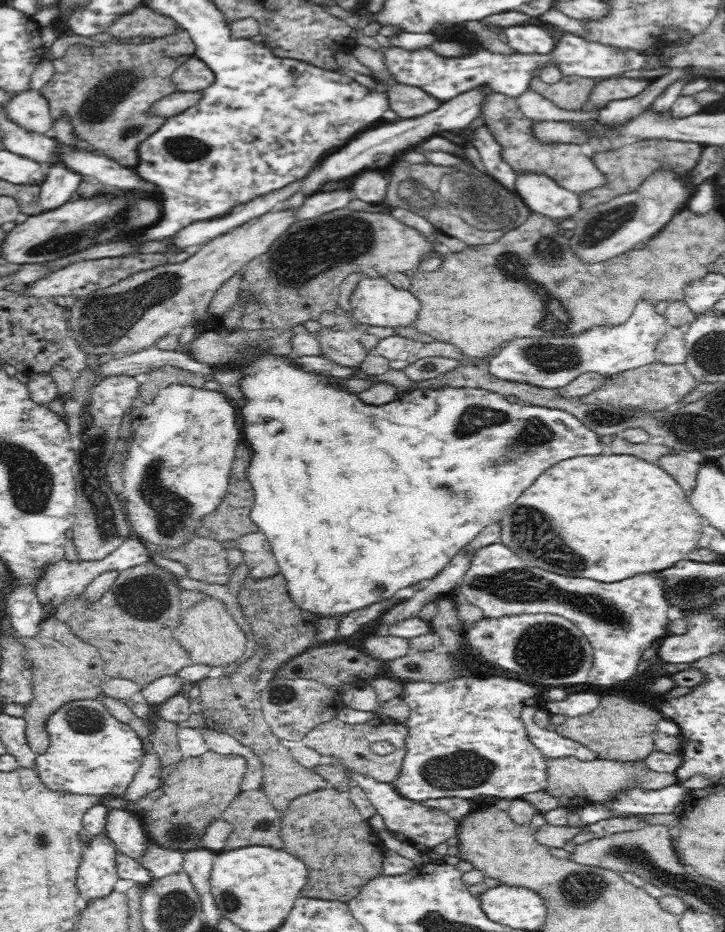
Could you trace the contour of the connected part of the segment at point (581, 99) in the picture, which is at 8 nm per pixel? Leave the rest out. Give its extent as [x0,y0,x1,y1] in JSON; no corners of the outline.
[528,75,598,111]

